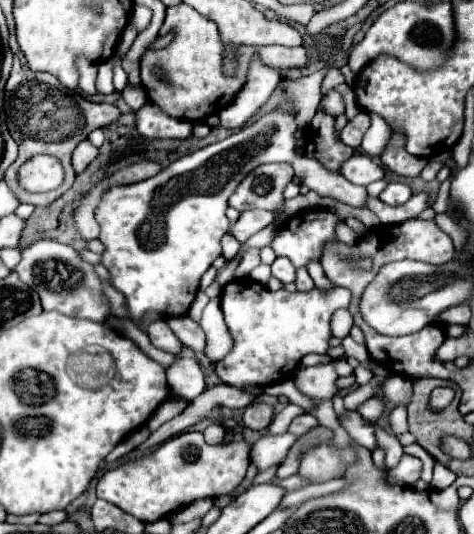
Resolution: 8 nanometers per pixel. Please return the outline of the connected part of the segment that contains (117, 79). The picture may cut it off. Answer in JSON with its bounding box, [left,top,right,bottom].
[113,57,127,91]

